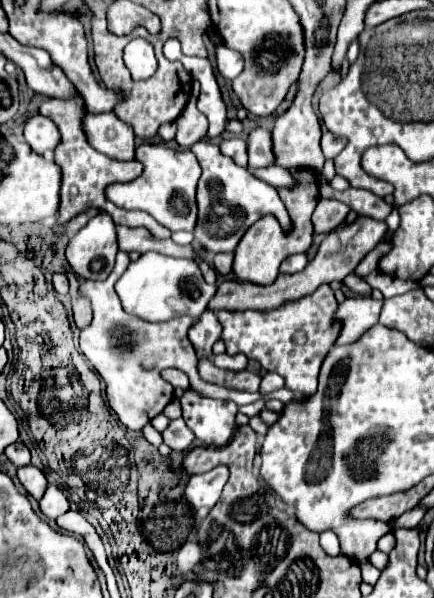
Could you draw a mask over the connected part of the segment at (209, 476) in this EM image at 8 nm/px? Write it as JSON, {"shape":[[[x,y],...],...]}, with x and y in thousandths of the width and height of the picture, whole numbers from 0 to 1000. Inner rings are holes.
{"shape":[[[498,779],[470,793],[447,793],[429,809],[429,836],[442,849],[479,846],[488,849],[507,826],[516,809],[525,806],[525,779]]]}

